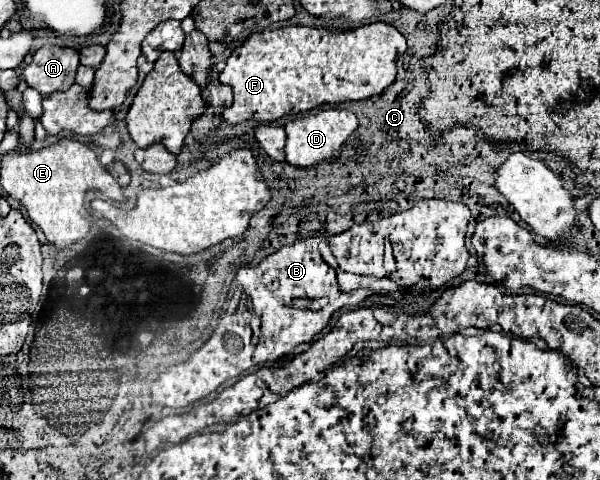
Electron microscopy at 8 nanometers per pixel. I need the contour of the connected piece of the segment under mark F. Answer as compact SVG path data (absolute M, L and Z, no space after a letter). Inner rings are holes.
M374 22L356 30L318 30L308 26L286 26L276 32L252 34L242 46L238 46L226 62L224 72L218 76L222 84L228 84L234 92L234 104L224 110L222 118L230 124L246 120L274 122L288 114L308 112L324 104L368 100L382 94L396 80L396 62L406 52L406 38L390 24Z

